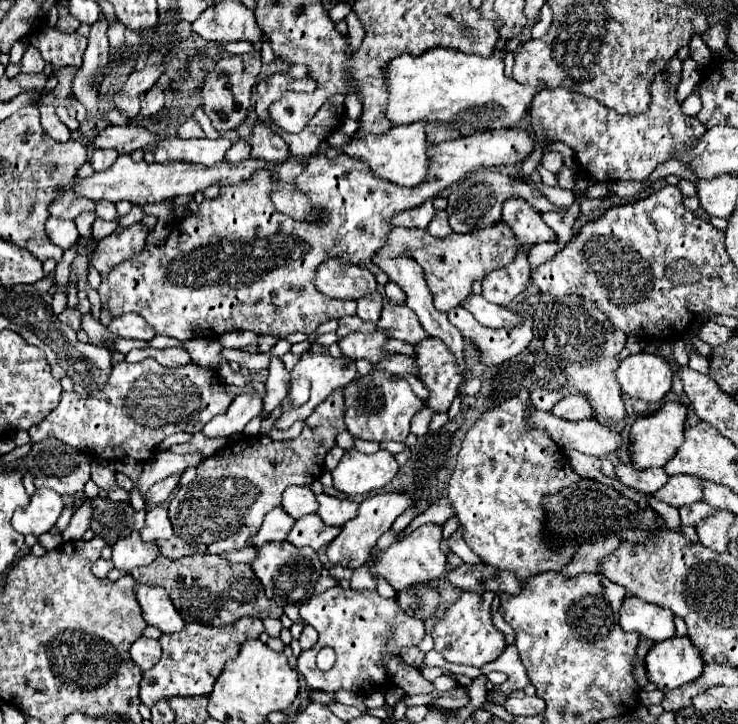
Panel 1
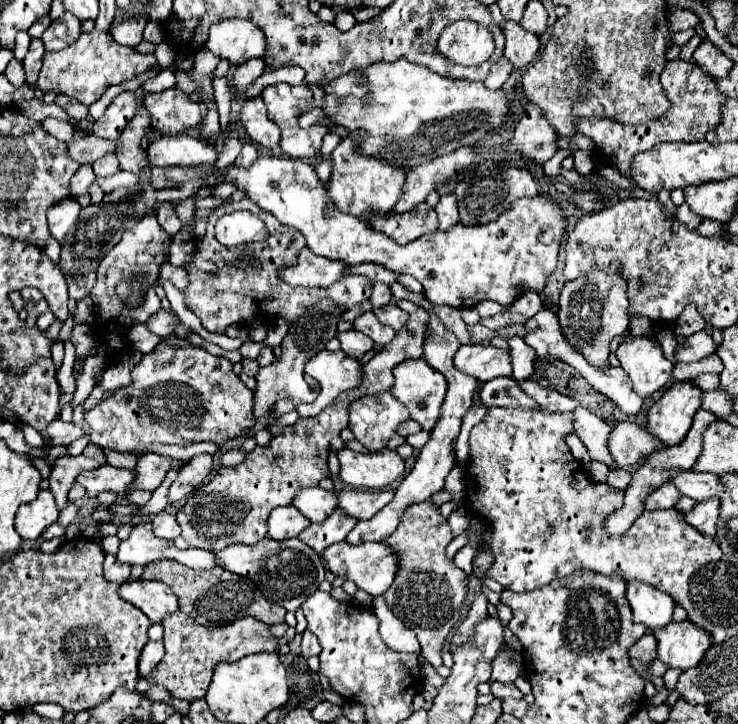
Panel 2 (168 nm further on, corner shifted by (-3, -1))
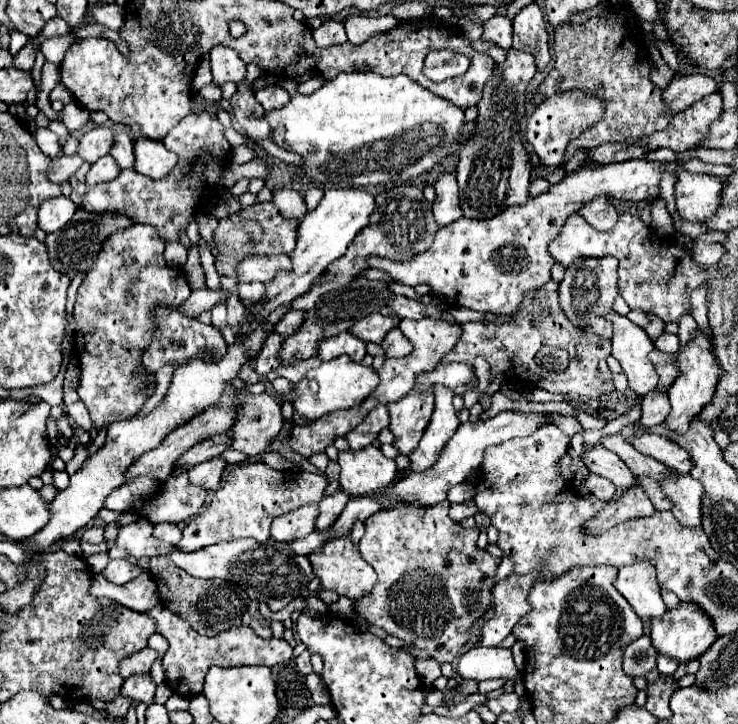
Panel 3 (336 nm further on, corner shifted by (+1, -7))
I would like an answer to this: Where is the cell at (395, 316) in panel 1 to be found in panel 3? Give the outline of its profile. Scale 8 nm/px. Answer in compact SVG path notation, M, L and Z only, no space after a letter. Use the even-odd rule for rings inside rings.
M372 314L372 316L366 316L366 318L358 320L358 324L350 326L350 334L358 336L358 338L364 340L364 342L382 344L384 336L386 336L394 326L396 326L394 318L382 316L382 314Z

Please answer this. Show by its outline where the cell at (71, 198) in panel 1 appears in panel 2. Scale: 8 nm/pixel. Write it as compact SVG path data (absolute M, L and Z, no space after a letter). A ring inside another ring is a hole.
M84 164L78 168L78 172L74 174L72 178L72 194L80 196L80 194L86 194L88 192L88 186L94 182L94 172L92 172L92 166L90 164Z

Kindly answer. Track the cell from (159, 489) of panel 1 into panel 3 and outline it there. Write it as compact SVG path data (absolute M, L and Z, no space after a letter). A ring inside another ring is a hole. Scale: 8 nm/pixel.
M216 456L216 458L210 458L210 460L200 462L194 468L190 468L188 478L192 484L198 484L198 486L208 488L208 490L216 490L216 486L220 484L224 468L226 468L226 460Z

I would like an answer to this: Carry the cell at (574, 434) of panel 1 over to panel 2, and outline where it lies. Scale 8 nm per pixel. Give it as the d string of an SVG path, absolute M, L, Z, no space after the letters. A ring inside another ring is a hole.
M618 422L610 432L608 450L614 458L614 466L626 468L650 452L662 450L662 444L642 426L632 422Z

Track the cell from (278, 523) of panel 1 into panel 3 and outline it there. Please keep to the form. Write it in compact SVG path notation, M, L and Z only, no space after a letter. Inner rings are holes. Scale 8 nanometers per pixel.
M308 504L304 508L298 508L284 516L278 516L272 522L272 538L278 542L290 542L290 540L302 538L314 530L316 516L318 516L316 504Z

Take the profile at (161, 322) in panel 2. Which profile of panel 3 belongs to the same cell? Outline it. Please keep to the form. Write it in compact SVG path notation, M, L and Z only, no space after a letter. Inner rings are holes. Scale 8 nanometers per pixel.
M204 288L204 290L194 290L192 296L182 304L180 308L180 314L184 316L190 316L190 318L196 318L200 316L202 312L206 310L212 310L216 304L224 302L230 298L230 292L220 288L220 290L210 290L210 288Z

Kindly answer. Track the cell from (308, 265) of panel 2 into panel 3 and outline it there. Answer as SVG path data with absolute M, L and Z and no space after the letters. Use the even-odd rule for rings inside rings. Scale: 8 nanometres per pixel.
M246 256L236 268L238 282L270 282L280 268L290 268L290 258L280 256Z

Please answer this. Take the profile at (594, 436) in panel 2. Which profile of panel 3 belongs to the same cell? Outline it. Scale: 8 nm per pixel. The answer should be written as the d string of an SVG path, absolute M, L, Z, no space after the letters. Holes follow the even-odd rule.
M600 444L584 454L584 464L590 472L608 478L618 488L632 488L634 484L638 484L630 468L626 468L626 464L622 464L622 460L614 452L608 452Z

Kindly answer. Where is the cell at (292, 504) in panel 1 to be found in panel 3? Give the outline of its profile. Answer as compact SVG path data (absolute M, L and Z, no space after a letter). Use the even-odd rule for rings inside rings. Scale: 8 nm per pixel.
M338 490L332 496L324 496L322 502L318 504L320 506L320 516L316 518L316 530L330 528L334 524L334 520L340 516L340 512L344 510L348 500L350 500L350 496L342 490Z

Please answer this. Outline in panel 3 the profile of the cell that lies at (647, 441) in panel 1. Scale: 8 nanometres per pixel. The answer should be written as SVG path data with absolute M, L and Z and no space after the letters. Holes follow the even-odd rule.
M696 330L692 340L688 344L680 346L678 352L674 352L674 356L676 356L676 366L678 366L680 374L668 390L672 410L670 410L664 426L668 426L670 430L674 430L678 434L684 434L688 430L690 420L694 416L698 416L700 410L712 400L714 388L718 384L718 376L722 376L722 366L718 364L718 358L714 356L712 334L704 334L702 330Z

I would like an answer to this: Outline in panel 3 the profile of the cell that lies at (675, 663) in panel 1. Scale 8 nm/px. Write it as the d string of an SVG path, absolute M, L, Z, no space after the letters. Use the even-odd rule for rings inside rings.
M680 602L674 610L666 610L666 616L662 616L662 620L650 622L650 638L652 638L652 646L660 654L672 656L678 662L682 662L682 660L692 660L704 654L710 648L710 644L718 638L718 634L714 632L714 626L710 624L710 616L706 616L696 604Z

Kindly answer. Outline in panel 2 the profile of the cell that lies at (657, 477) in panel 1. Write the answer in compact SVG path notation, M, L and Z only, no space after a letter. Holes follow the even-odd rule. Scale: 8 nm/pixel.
M614 468L614 470L610 470L606 482L608 482L612 488L626 490L626 488L630 486L630 482L632 482L632 474L630 474L628 470L624 470L624 468Z

